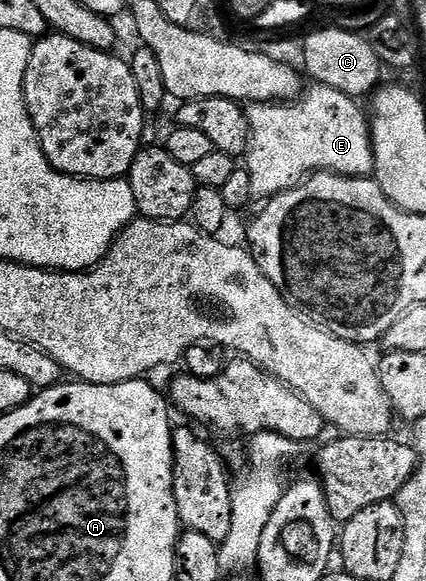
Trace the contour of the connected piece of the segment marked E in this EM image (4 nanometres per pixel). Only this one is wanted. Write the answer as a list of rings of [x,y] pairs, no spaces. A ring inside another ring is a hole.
[[[316,84],[311,88],[313,90],[305,89],[299,98],[290,102],[261,102],[247,107],[250,138],[246,168],[250,172],[250,188],[257,199],[267,200],[293,190],[305,178],[321,172],[344,174],[347,178],[366,178],[376,169],[370,118],[364,115],[361,103],[329,86]]]

